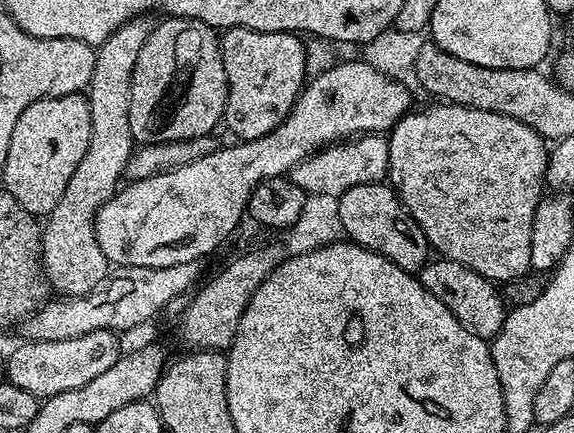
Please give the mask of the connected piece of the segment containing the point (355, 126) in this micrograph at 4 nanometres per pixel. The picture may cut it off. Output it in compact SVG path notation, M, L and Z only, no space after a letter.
M364 59L333 63L315 76L305 84L296 106L273 133L253 141L237 140L232 143L236 145L217 148L215 153L198 159L198 163L186 163L178 171L133 181L117 191L96 216L96 238L106 259L116 267L174 267L174 263L200 261L239 227L240 220L245 220L248 200L260 181L291 174L298 163L336 142L361 134L387 134L413 108L405 82L380 73Z

